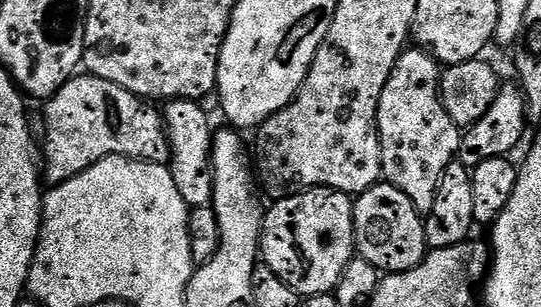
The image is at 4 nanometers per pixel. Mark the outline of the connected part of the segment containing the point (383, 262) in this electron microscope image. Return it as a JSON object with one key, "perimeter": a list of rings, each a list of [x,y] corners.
{"perimeter":[[[386,181],[370,186],[354,199],[355,248],[358,257],[369,260],[373,268],[384,275],[398,276],[421,265],[429,251],[421,210],[419,214],[414,200],[401,187],[390,186]]]}

